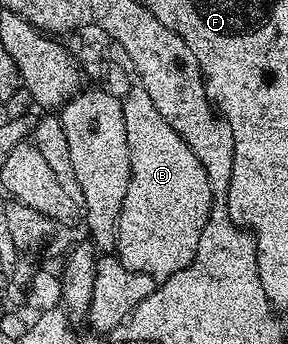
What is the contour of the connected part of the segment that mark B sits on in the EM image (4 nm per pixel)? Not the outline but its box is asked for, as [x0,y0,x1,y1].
[118,88,212,274]

